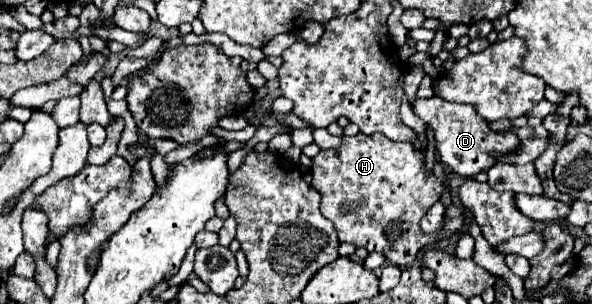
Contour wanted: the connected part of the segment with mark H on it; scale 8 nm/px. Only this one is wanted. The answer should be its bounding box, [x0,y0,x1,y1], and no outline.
[310,132,464,268]

